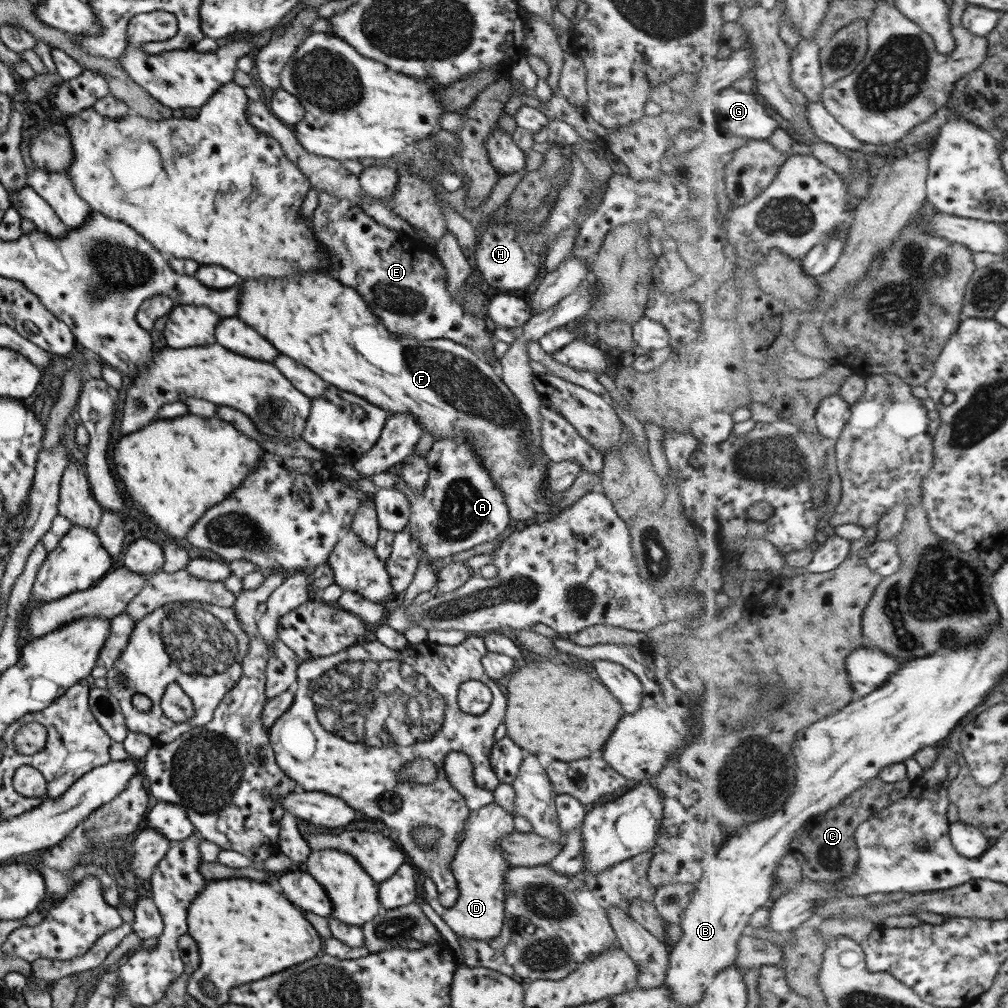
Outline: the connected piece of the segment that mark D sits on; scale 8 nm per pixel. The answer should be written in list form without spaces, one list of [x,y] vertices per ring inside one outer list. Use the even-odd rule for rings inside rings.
[[[491,802],[477,810],[470,810],[462,830],[465,830],[465,837],[459,842],[449,867],[458,892],[453,906],[445,908],[439,904],[434,882],[429,875],[422,878],[423,894],[426,894],[427,904],[456,936],[467,940],[491,940],[502,928],[505,900],[503,884],[505,872],[510,868],[498,844],[503,836],[514,830],[513,816]]]

